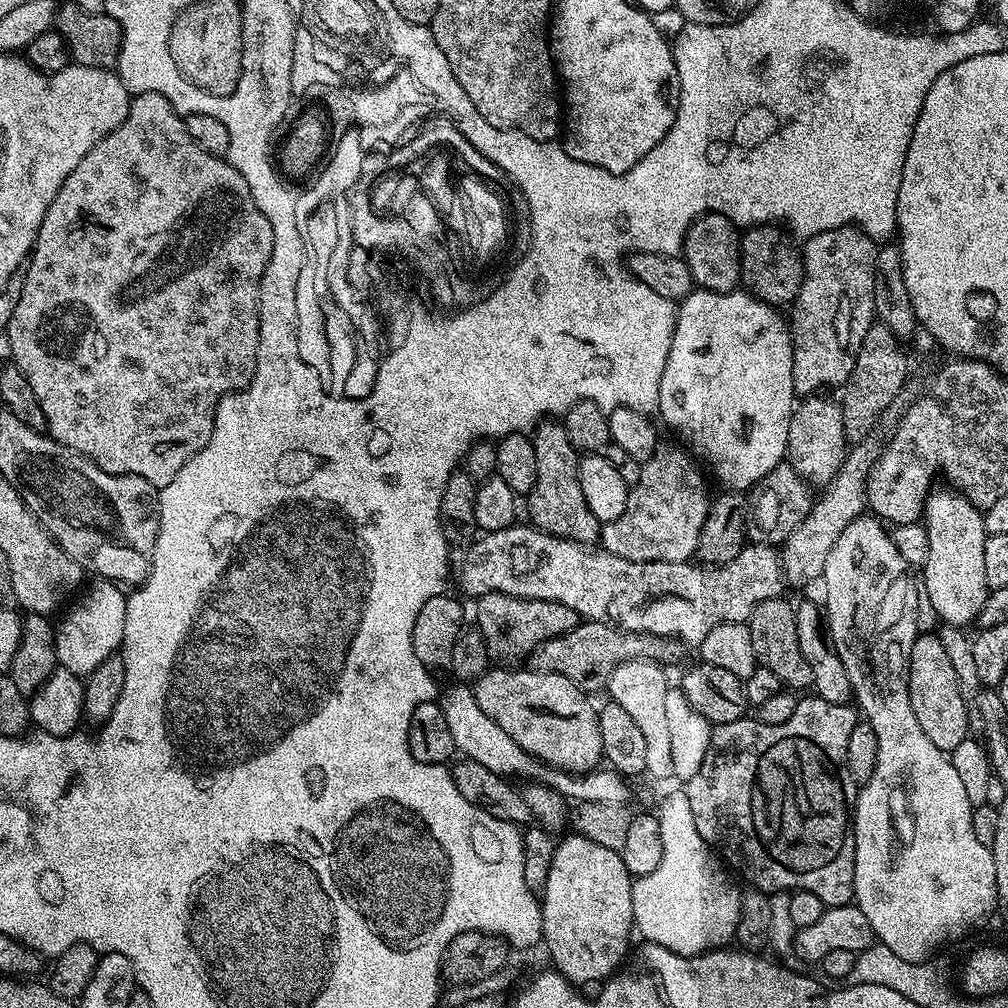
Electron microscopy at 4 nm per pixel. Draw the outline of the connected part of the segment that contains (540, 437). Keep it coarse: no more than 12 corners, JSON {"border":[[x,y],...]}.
{"border":[[563,423],[531,433],[538,474],[531,527],[591,545],[601,522],[578,483]]}

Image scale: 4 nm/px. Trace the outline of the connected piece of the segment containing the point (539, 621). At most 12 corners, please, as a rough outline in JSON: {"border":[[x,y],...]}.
{"border":[[491,592],[475,627],[496,662],[531,657],[570,631],[557,600]]}

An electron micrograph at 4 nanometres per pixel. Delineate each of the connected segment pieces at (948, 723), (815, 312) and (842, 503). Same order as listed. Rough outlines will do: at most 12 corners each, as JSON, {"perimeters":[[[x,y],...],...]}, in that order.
{"perimeters":[[[917,635],[908,689],[938,750],[969,739],[970,704],[939,635]],[[847,224],[807,237],[791,305],[796,396],[813,395],[846,278],[870,242]],[[882,440],[849,447],[836,477],[784,540],[789,585],[819,581],[838,534],[865,515]]]}

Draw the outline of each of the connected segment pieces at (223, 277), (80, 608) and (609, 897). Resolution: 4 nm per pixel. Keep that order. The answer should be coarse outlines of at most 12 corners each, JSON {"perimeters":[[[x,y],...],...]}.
{"perimeters":[[[157,92],[42,224],[120,288],[10,318],[47,435],[153,488],[254,378],[274,230]],[[96,585],[56,628],[59,667],[87,677],[123,645],[125,593]],[[585,836],[556,845],[543,943],[569,984],[629,955],[634,878]]]}

